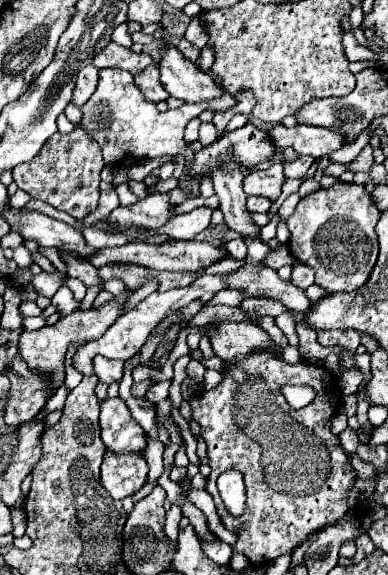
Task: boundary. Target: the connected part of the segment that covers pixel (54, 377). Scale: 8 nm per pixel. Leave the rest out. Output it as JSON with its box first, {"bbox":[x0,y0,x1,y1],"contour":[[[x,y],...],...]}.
{"bbox":[19,297,127,391],"contour":[[[113,297],[111,303],[99,307],[97,311],[75,311],[65,319],[59,319],[55,325],[45,325],[37,331],[23,331],[19,339],[19,357],[31,367],[33,373],[37,373],[47,385],[51,385],[51,391],[57,391],[65,381],[65,355],[69,347],[87,343],[89,339],[99,339],[99,335],[103,335],[103,331],[107,331],[107,327],[111,327],[111,323],[115,323],[115,319],[119,317],[125,299],[127,297]]]}

